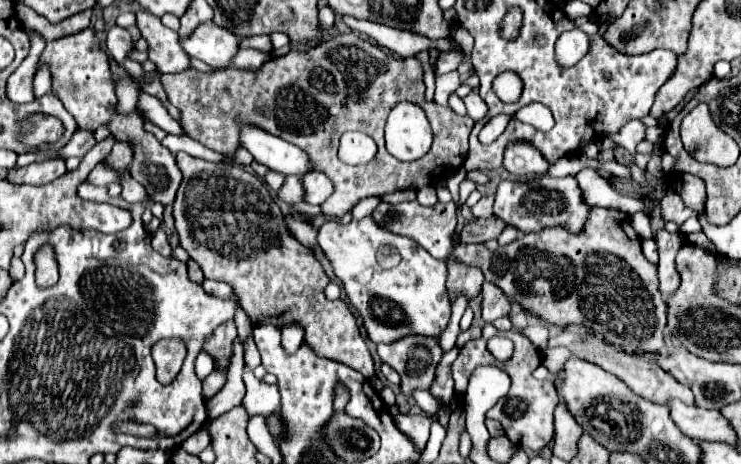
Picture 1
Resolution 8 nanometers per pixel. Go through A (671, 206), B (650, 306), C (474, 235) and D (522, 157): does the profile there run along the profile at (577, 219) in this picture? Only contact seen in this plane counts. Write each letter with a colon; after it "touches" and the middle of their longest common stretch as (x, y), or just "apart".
A: apart
B: touches (562, 226)
C: touches (500, 218)
D: touches (527, 177)

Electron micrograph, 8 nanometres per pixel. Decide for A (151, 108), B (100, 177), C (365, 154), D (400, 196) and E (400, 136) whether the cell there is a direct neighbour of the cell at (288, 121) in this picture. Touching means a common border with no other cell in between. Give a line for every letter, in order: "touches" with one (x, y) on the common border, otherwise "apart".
A: touches (180, 126)
B: apart
C: touches (360, 163)
D: touches (397, 190)
E: touches (384, 127)

